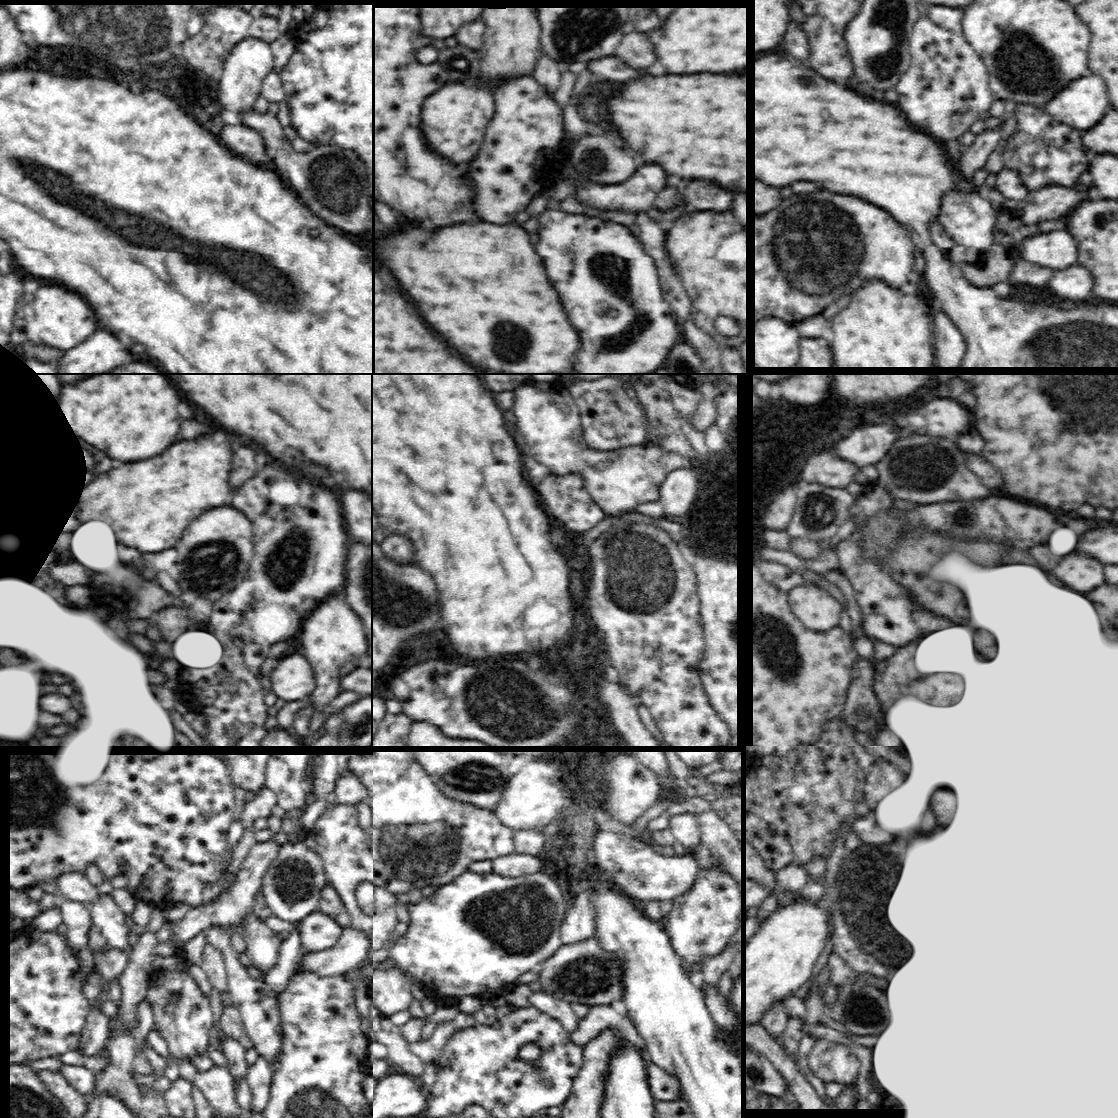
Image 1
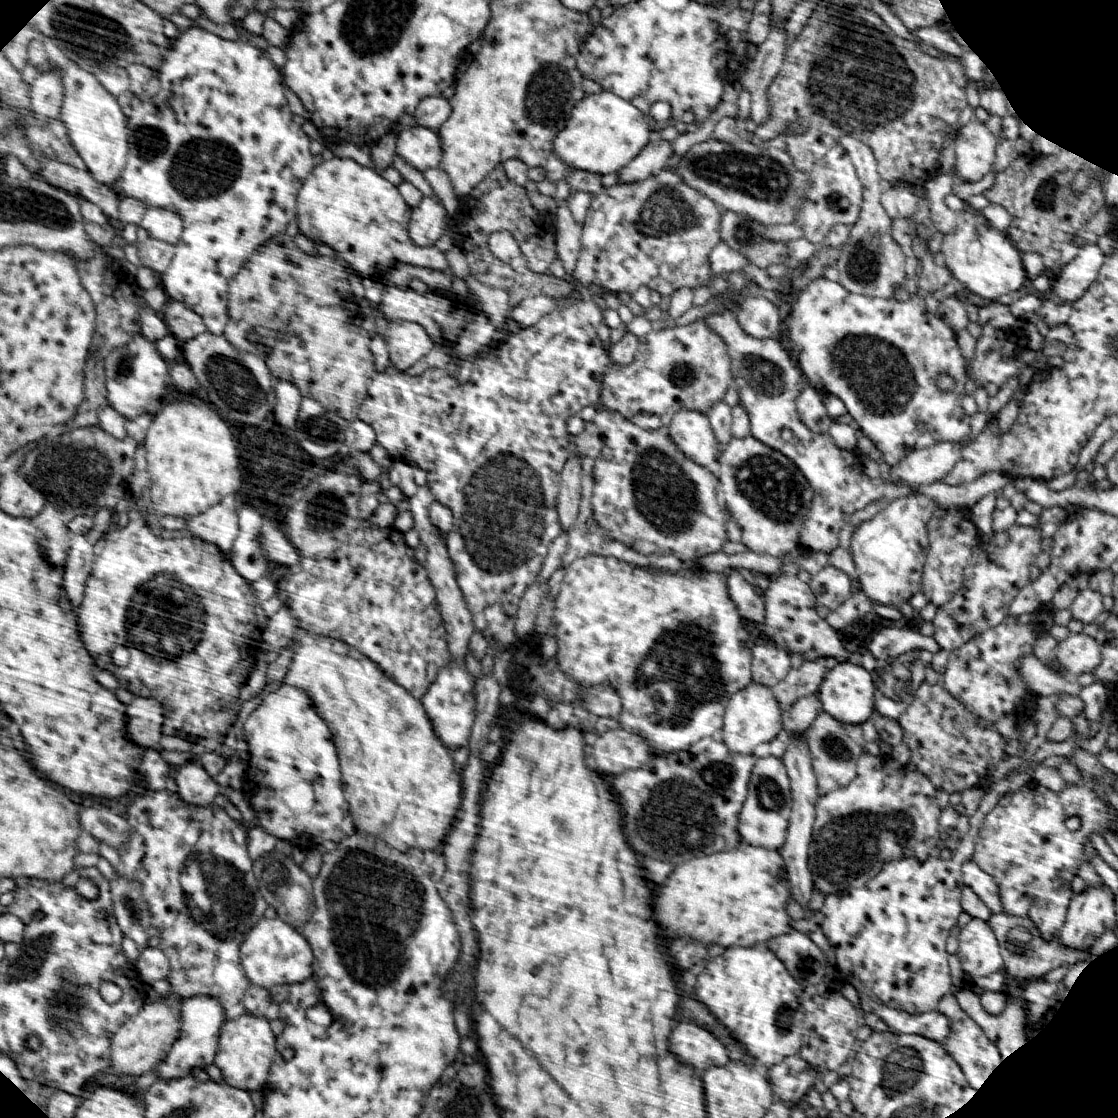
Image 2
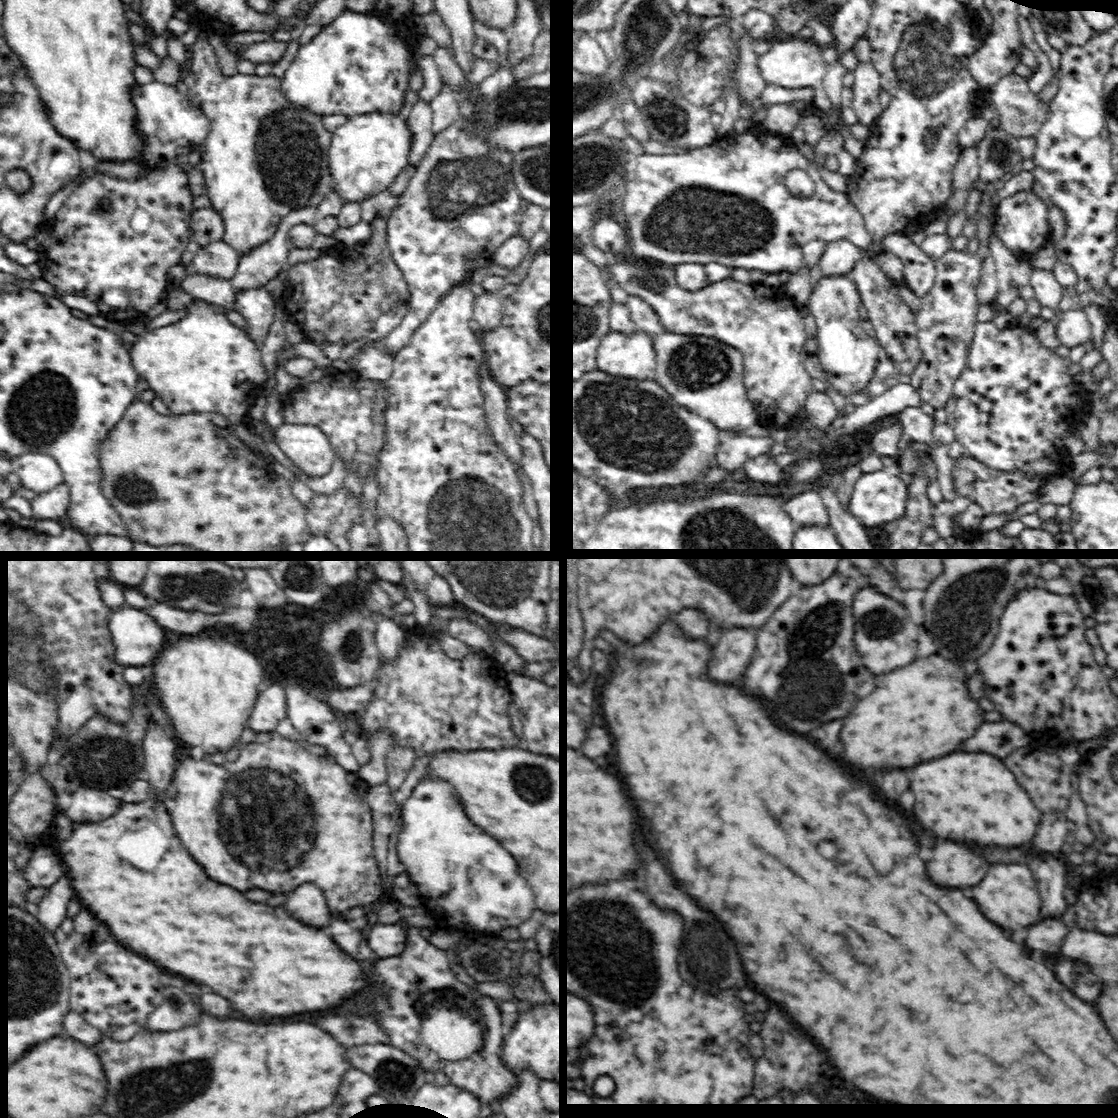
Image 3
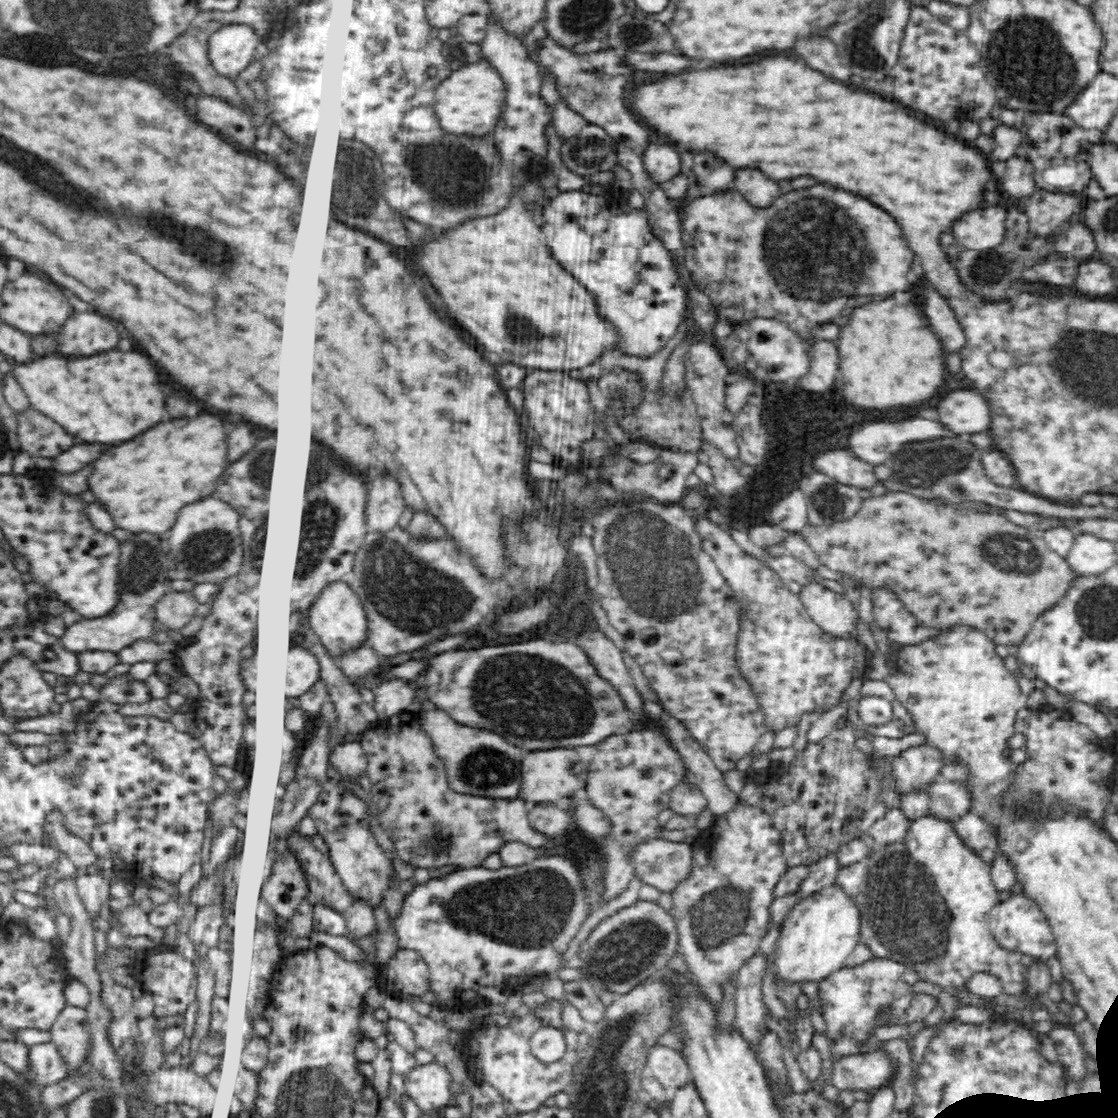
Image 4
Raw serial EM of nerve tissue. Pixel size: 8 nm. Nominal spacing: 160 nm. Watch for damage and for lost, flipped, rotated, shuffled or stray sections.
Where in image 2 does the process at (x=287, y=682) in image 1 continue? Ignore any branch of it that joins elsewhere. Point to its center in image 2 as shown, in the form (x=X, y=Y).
(x=847, y=691)

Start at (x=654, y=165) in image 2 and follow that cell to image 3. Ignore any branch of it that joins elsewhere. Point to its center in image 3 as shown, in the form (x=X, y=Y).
(x=418, y=122)

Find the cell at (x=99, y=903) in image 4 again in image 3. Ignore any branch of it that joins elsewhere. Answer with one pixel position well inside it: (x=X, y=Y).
(x=1074, y=328)

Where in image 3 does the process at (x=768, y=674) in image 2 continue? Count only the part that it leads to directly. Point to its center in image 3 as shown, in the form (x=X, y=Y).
(x=806, y=509)

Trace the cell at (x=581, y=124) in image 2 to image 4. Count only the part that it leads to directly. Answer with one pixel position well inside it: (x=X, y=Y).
(x=819, y=935)

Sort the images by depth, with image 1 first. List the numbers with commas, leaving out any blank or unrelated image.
1, 4, 3, 2

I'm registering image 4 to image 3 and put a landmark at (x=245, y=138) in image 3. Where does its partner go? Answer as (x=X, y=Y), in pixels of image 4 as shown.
(x=950, y=907)

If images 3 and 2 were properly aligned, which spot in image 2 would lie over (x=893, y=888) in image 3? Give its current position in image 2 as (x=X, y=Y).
(x=648, y=1025)

